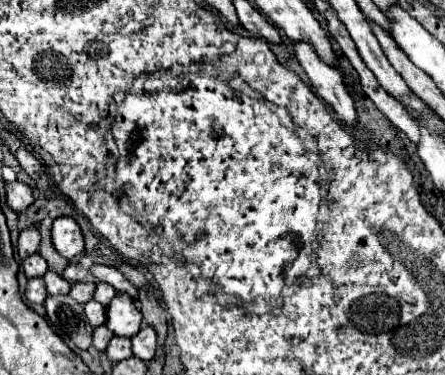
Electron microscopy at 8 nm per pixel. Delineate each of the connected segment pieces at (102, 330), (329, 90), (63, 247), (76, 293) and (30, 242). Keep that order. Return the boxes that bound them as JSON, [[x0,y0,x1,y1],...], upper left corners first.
[[93,325,113,351],[293,41,357,127],[51,217,83,261],[69,283,95,303],[17,227,41,259]]

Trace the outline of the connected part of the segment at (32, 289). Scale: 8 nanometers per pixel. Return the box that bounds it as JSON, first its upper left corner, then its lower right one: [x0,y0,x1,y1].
[25,277,47,303]

